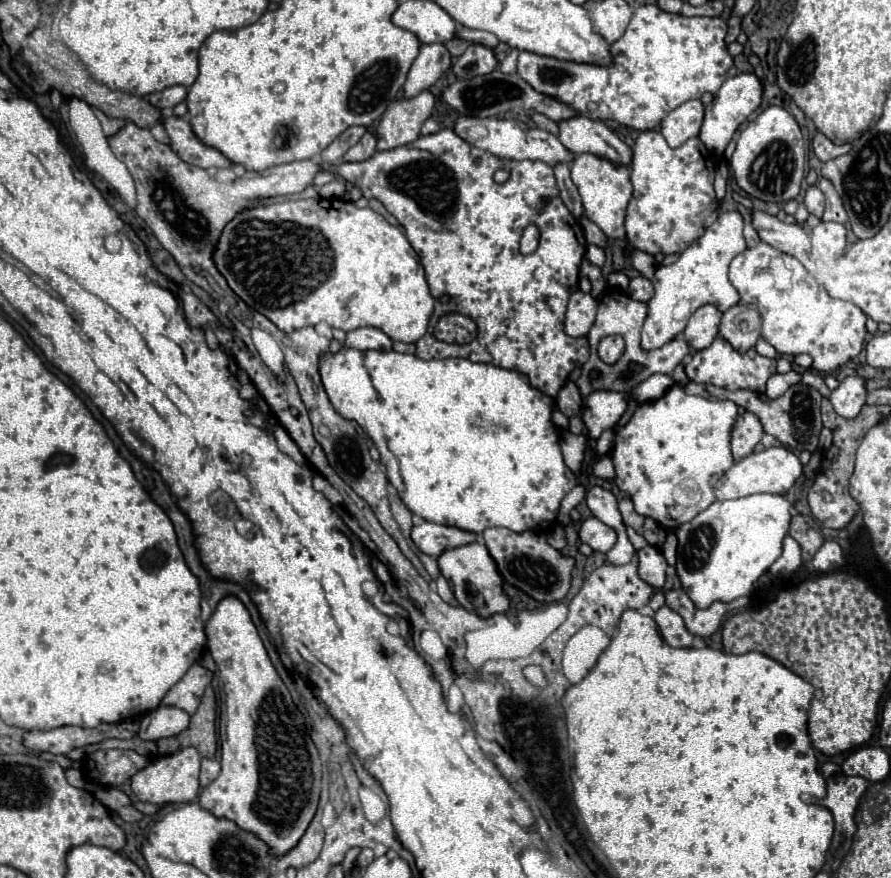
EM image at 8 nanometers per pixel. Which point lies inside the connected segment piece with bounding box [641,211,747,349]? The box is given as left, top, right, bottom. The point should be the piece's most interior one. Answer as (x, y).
(699, 276)

